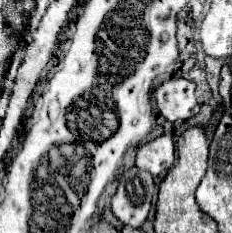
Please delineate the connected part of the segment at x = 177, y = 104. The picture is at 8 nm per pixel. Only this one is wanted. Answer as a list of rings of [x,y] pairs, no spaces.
[[[167,80],[155,90],[157,108],[169,122],[185,122],[199,114],[199,102],[195,98],[195,84],[191,80]]]

